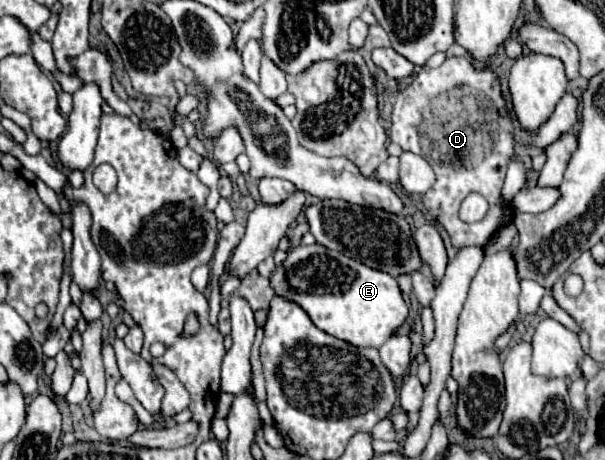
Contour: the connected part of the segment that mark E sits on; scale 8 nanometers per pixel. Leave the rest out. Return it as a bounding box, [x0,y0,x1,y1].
[270,243,408,347]

